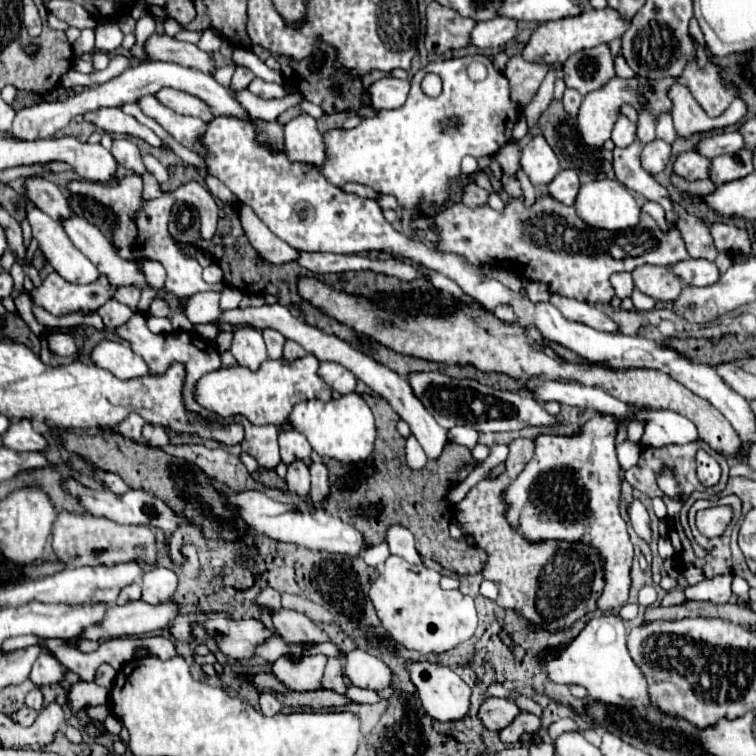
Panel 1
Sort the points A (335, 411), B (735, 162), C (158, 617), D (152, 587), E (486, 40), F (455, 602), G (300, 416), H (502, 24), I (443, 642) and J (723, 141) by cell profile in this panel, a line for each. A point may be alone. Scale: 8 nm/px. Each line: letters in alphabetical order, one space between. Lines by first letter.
A G
B
C
D
E H
F I
J

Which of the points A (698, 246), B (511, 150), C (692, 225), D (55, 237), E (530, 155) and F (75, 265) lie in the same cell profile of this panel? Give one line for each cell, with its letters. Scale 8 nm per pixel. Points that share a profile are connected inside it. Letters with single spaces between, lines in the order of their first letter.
A C
B
D F
E

